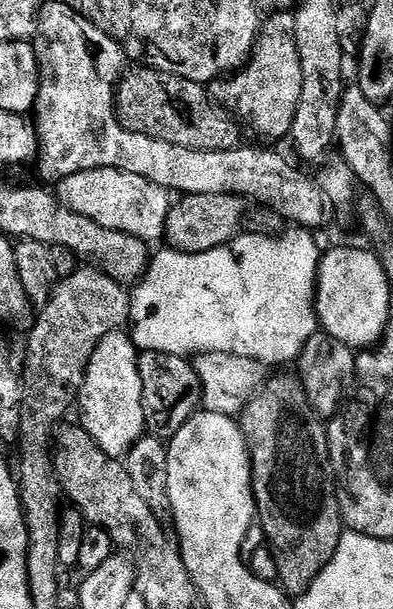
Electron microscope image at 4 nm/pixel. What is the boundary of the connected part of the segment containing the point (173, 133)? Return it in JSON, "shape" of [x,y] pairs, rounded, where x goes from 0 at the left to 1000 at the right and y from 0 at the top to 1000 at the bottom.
{"shape":[[[338,110],[338,115],[321,115],[305,126],[295,143],[282,143],[277,146],[277,163],[290,167],[293,192],[300,207],[326,217],[331,222],[344,225],[366,227],[382,233],[412,238],[430,238],[435,241],[450,241],[448,246],[489,250],[539,250],[562,251],[585,246],[595,238],[590,238],[598,228],[598,210],[603,210],[603,200],[598,199],[598,182],[578,174],[578,169],[567,164],[557,164],[550,159],[537,159],[529,148],[511,138],[486,135],[473,128],[455,131],[453,126],[435,125],[430,120],[405,118],[397,113],[384,113],[377,110]]]}

